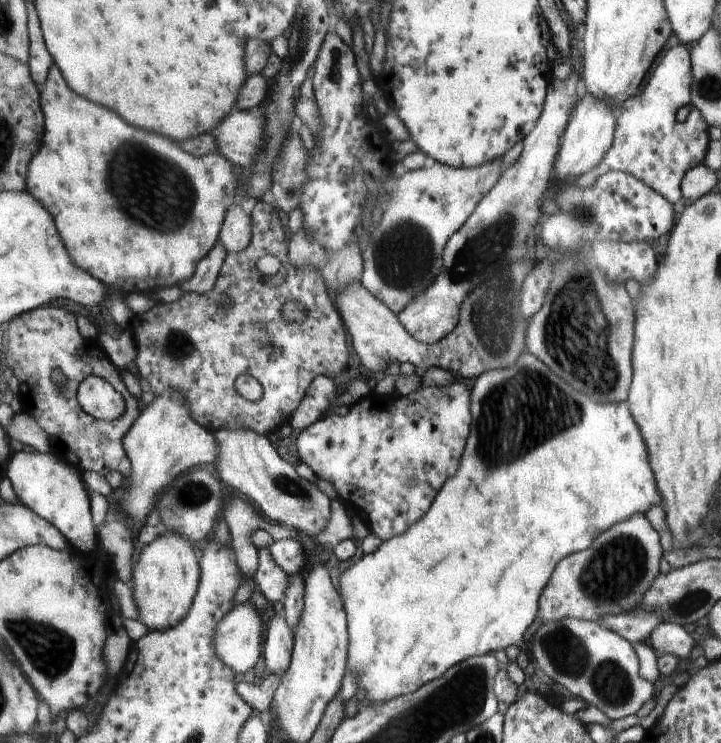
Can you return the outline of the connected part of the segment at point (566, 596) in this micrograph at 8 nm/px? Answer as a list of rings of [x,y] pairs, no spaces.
[[[638,513],[630,516],[629,519],[622,520],[621,523],[614,524],[608,531],[598,535],[586,550],[565,556],[557,564],[552,580],[540,598],[539,624],[569,618],[600,622],[605,616],[618,616],[618,614],[630,612],[632,608],[638,608],[646,592],[654,586],[660,558],[662,558],[660,536],[652,528],[652,524],[646,520],[646,515]]]

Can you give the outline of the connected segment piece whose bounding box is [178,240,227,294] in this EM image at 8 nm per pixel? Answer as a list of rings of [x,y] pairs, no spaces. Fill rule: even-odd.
[[[219,240],[213,250],[198,263],[198,268],[193,278],[178,284],[181,291],[183,293],[196,292],[196,294],[208,292],[218,278],[218,273],[224,264],[226,255],[226,250],[224,250],[224,246]]]

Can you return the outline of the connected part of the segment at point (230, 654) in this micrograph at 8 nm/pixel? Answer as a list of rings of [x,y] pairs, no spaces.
[[[252,602],[233,608],[218,624],[217,654],[234,672],[244,674],[254,668],[262,652],[264,623]]]

